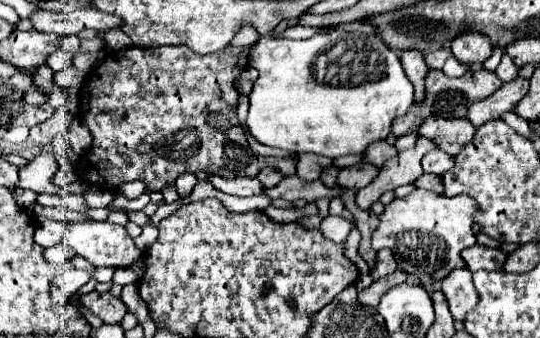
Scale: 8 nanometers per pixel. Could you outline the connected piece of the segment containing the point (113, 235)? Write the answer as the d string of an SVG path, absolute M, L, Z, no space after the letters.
M109 221L71 223L65 241L95 267L129 267L141 257L125 227L111 225Z

